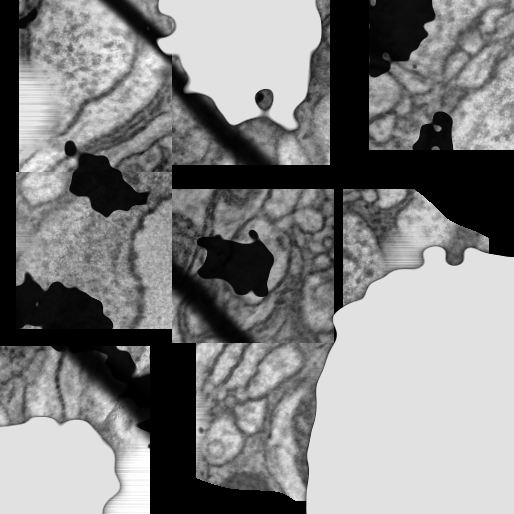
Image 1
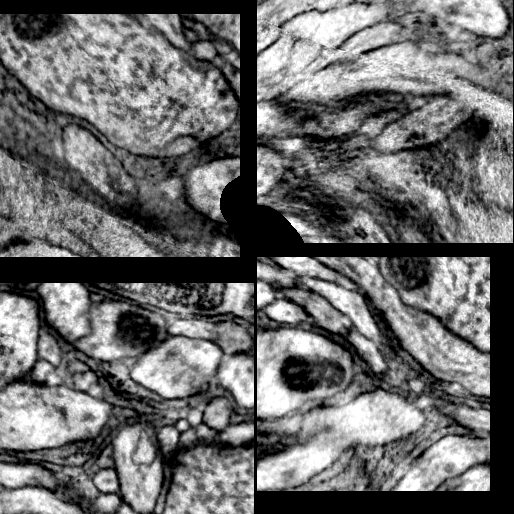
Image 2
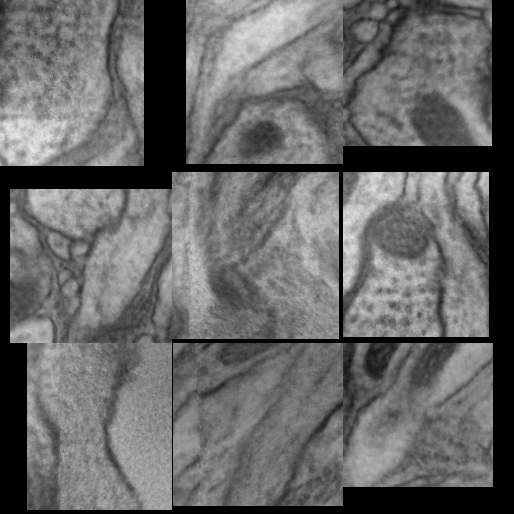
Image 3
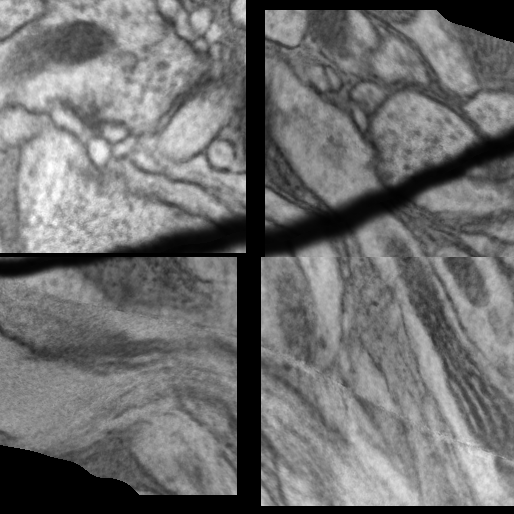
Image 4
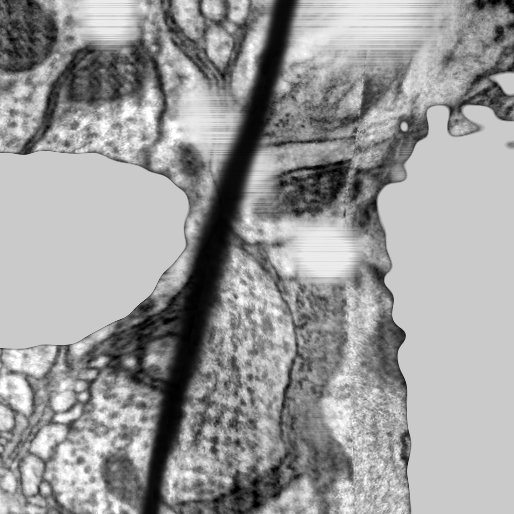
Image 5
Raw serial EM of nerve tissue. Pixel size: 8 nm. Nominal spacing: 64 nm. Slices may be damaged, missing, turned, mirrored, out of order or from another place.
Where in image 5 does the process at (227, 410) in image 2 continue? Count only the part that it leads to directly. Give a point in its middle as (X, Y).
(61, 400)

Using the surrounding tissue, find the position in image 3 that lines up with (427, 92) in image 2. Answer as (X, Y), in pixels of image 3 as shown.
(207, 226)

